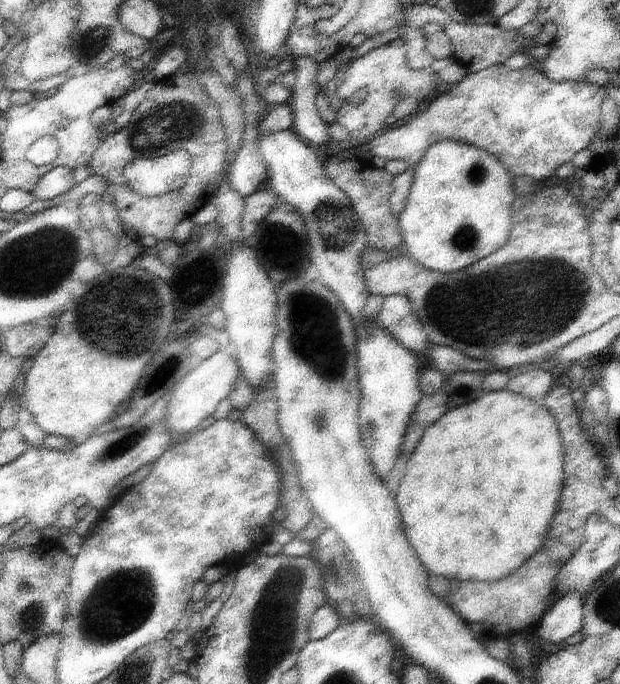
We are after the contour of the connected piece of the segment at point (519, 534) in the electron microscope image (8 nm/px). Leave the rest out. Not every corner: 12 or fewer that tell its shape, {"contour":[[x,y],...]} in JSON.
{"contour":[[447,410],[395,496],[427,574],[497,582],[559,512],[553,416]]}

